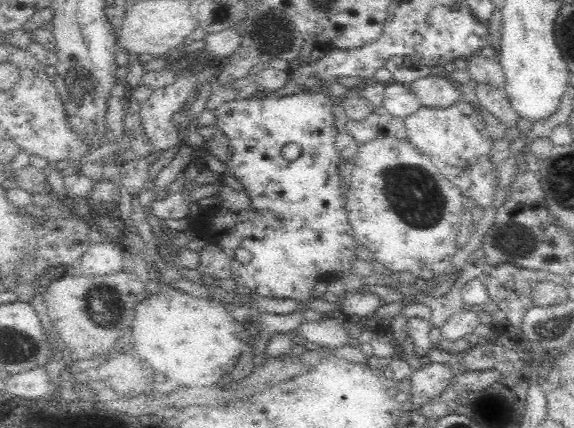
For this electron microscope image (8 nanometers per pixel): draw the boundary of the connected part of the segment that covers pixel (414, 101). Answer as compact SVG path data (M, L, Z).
M390 82L384 87L384 102L382 107L386 108L391 116L405 119L422 108L419 97L407 84Z

